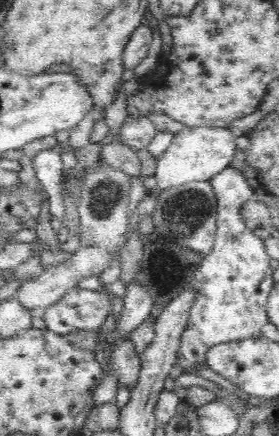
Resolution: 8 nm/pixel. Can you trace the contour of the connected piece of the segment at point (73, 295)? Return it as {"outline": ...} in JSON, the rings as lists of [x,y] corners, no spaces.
{"outline":[[[74,288],[45,308],[43,318],[49,330],[68,335],[80,328],[100,328],[111,312],[107,292]]]}

